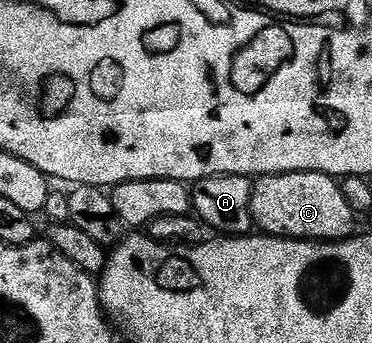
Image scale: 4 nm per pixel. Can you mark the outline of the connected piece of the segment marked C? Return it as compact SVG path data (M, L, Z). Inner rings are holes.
M307 172L262 177L253 187L251 208L256 229L274 238L336 242L354 233L355 211L347 204L347 196L343 196L340 181L331 174Z

